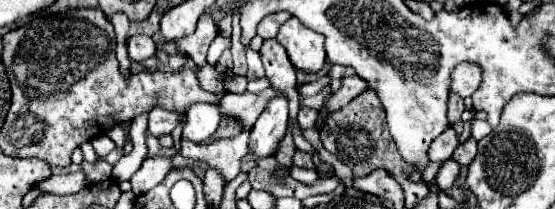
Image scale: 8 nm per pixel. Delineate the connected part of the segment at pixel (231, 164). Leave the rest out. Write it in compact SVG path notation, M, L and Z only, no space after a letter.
M250 129L240 131L236 137L218 139L210 143L190 143L182 139L180 155L186 159L206 161L210 167L218 169L226 181L230 181L240 173L242 157L248 155L248 141Z

